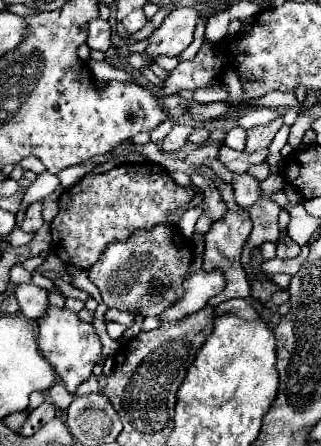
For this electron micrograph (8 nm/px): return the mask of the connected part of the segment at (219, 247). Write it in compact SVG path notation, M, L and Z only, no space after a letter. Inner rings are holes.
M227 212L225 220L219 220L211 226L209 234L205 236L205 262L203 262L203 270L211 272L211 270L219 270L223 272L225 276L225 290L215 296L209 304L211 306L217 306L225 300L231 300L231 298L247 298L249 292L251 292L251 286L249 286L249 280L247 280L247 274L241 266L241 252L243 252L243 246L247 242L247 236L251 232L251 220L249 220L249 212Z

